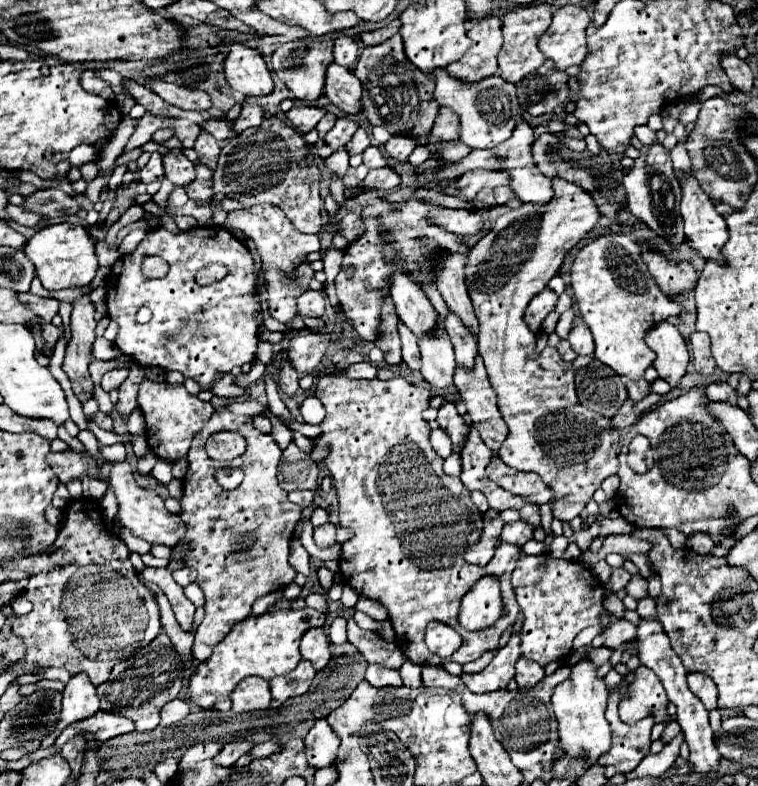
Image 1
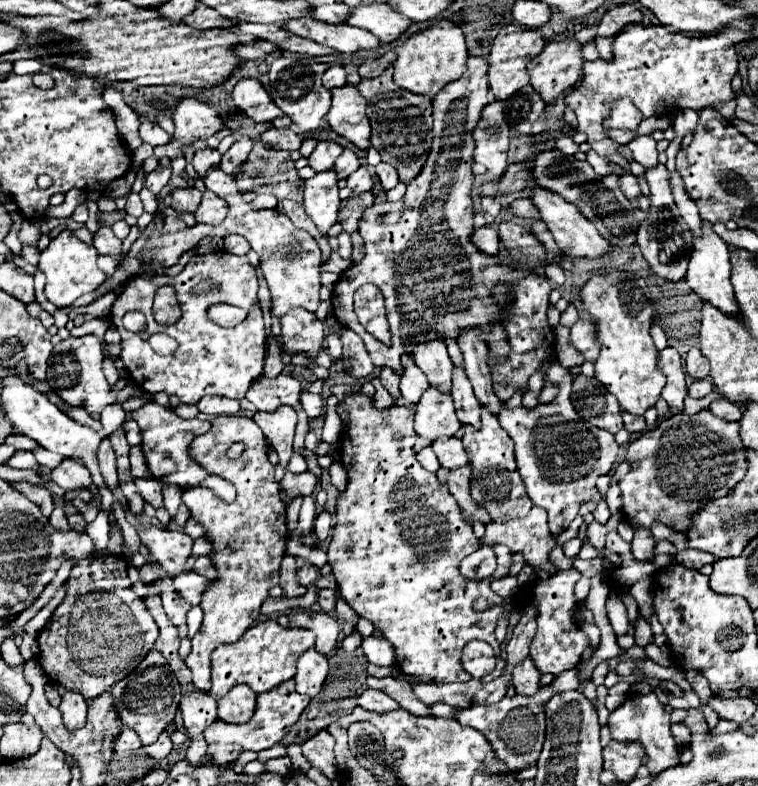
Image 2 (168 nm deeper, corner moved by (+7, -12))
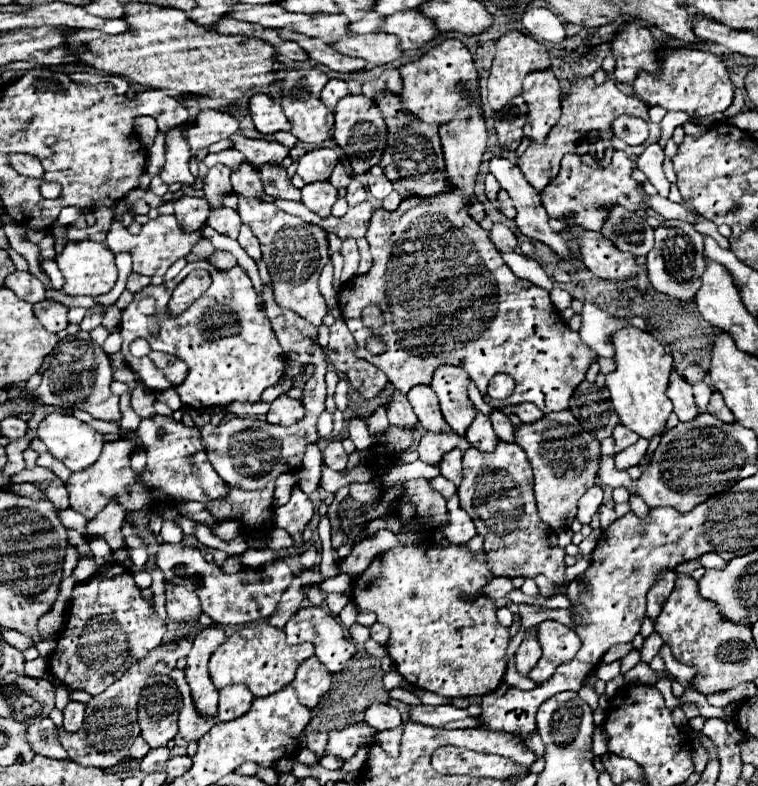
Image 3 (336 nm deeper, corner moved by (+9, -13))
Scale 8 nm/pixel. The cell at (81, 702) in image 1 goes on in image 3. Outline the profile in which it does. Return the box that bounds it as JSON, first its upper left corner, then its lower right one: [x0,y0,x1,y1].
[63,702,85,732]

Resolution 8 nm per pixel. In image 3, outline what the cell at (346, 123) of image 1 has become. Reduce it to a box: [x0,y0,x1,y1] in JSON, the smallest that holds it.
[297,148,339,184]

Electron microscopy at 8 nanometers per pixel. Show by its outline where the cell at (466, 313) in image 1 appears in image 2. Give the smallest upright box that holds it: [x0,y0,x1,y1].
[457,327,501,415]

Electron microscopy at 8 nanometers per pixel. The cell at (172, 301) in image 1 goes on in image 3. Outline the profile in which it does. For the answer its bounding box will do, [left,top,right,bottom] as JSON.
[119,264,287,410]

